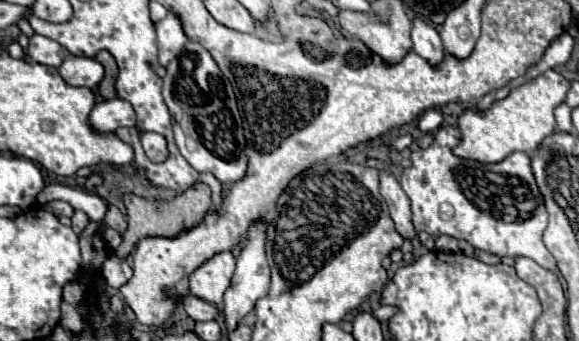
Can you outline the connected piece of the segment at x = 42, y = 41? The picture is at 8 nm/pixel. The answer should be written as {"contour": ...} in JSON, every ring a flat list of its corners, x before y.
{"contour":[[32,35,30,37,30,45,28,45,28,55,42,65,50,65,50,67,60,67,64,59,68,59,68,51,58,43,52,41,48,37,42,35]]}

